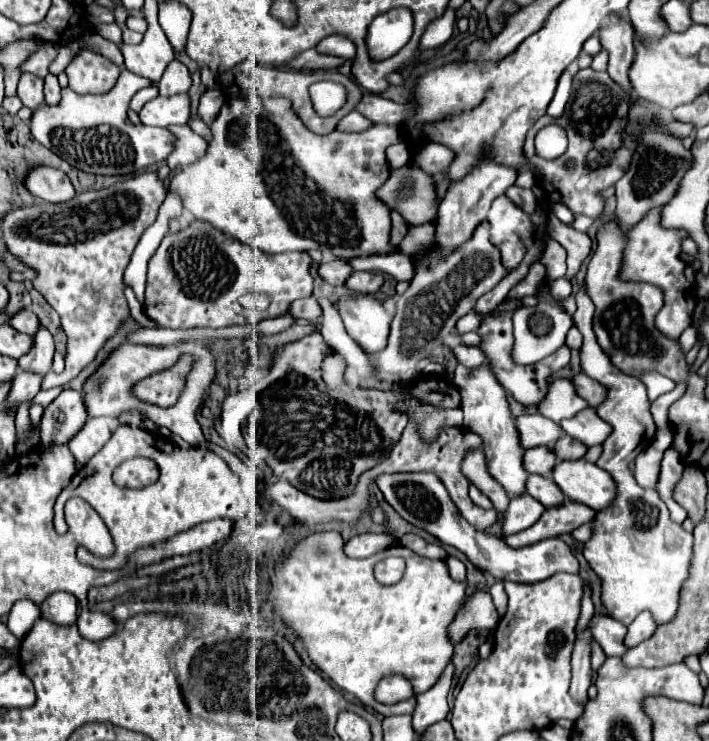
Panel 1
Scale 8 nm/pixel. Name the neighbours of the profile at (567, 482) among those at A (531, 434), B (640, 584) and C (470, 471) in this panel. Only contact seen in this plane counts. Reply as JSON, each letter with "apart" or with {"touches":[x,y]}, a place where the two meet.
{"A":"apart","B":{"touches":[614,483]},"C":"apart"}

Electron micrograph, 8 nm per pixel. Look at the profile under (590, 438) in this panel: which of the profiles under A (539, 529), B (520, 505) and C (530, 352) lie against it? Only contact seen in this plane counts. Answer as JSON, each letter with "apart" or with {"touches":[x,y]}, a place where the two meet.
{"A":"apart","B":"apart","C":"apart"}

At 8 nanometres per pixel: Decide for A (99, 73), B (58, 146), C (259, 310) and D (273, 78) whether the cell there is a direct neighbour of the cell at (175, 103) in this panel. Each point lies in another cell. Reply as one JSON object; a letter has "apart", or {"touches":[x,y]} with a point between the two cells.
{"A":"apart","B":{"touches":[154,126]},"C":"apart","D":"apart"}

